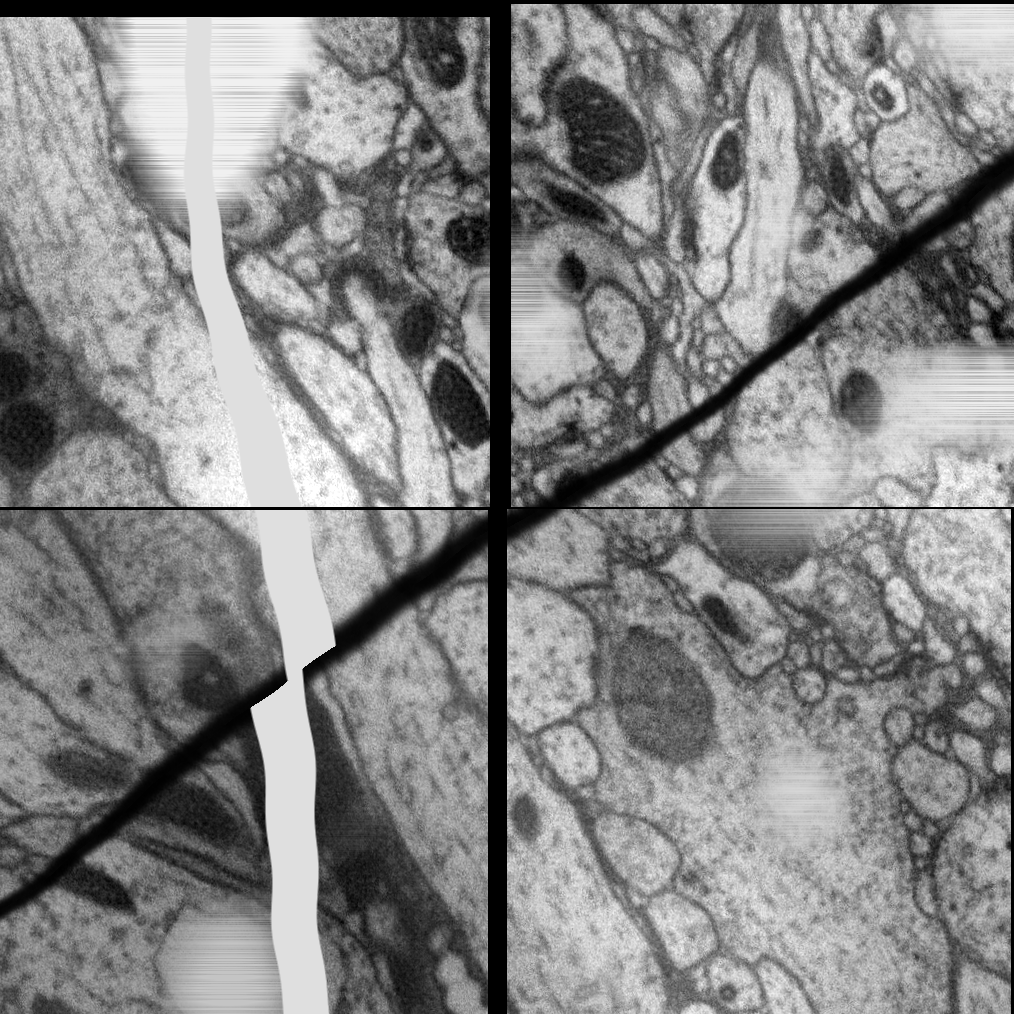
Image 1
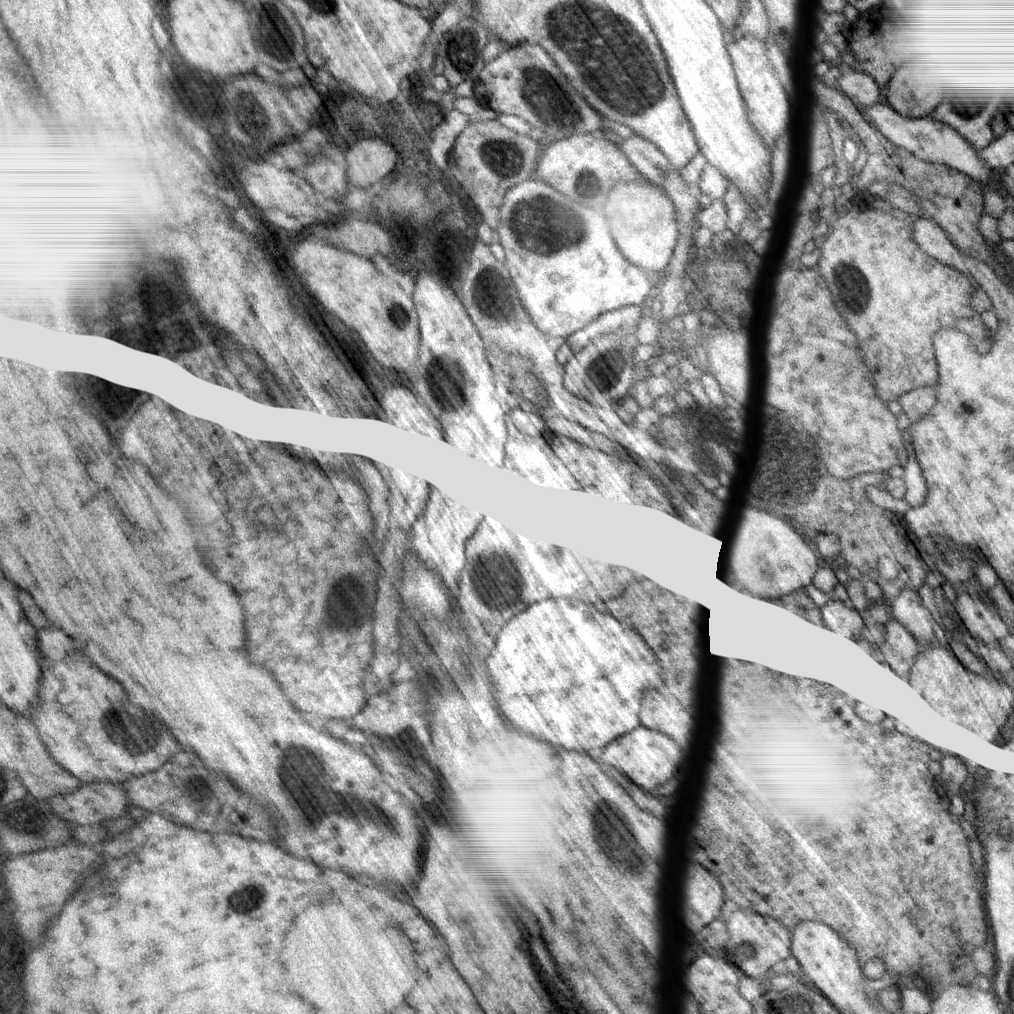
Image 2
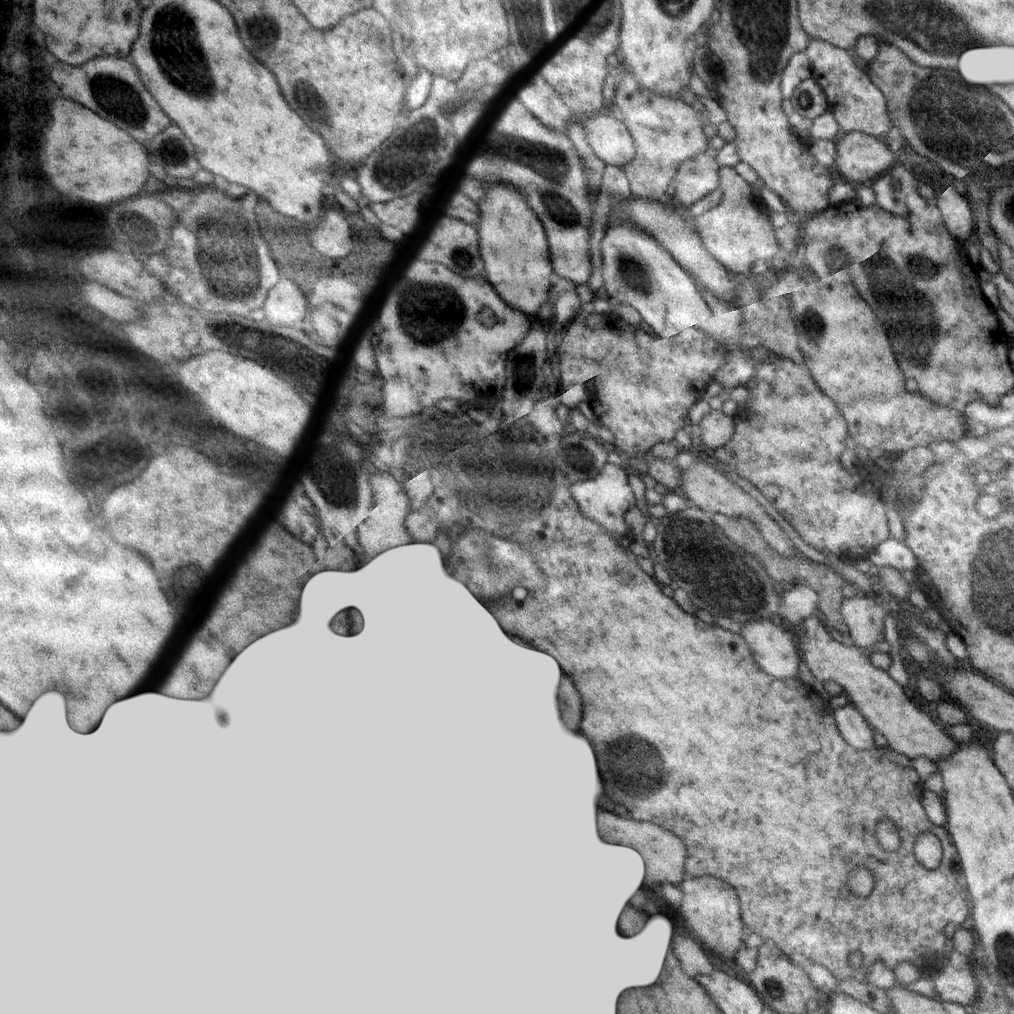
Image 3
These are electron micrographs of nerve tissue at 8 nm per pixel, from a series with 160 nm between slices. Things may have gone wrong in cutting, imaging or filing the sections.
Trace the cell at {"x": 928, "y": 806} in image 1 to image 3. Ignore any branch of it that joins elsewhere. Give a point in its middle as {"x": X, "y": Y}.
{"x": 887, "y": 707}

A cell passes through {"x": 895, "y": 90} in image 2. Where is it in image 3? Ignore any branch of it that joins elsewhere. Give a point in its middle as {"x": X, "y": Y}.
{"x": 861, "y": 158}

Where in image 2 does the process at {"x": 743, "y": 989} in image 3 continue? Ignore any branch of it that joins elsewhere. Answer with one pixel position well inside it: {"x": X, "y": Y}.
{"x": 716, "y": 982}

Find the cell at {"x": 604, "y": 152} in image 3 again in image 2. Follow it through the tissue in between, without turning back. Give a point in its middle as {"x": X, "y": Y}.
{"x": 768, "y": 103}

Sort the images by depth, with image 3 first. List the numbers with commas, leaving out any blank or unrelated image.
3, 2, 1

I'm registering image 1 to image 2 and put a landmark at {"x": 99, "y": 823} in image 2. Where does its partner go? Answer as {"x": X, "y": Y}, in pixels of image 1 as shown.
{"x": 12, "y": 844}

